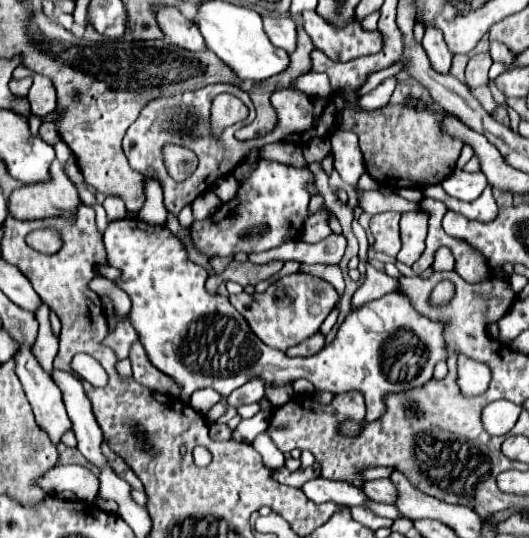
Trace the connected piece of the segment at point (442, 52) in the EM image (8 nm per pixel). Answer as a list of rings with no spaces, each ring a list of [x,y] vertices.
[[[426,27],[422,47],[426,49],[434,69],[438,73],[448,73],[450,63],[452,63],[452,53],[448,51],[448,47],[446,47],[446,43],[442,39],[442,31],[438,31],[436,27]]]

